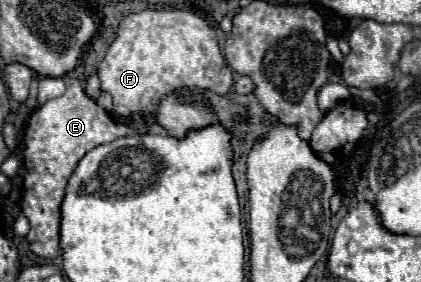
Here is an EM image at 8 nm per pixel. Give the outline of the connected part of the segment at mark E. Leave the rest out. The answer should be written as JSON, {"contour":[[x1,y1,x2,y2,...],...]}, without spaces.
{"contour":[[79,79,67,81,67,91,61,97,49,99,29,119,25,129,25,175,23,175,23,201,21,213,29,219,29,249,45,259,61,255,59,245,59,223,61,223,61,201,65,195,67,179,77,167,79,159,97,145,111,143,127,135,127,125,115,123,109,113,99,107,91,97,85,95]]}

